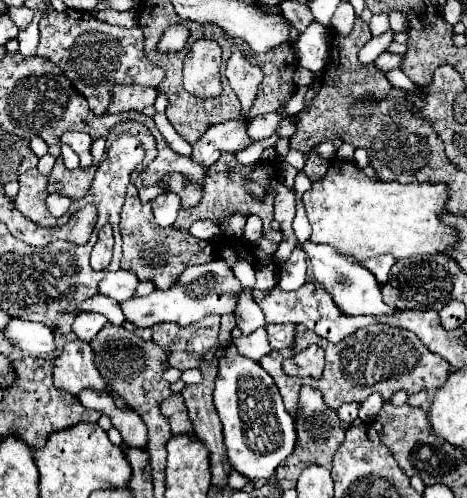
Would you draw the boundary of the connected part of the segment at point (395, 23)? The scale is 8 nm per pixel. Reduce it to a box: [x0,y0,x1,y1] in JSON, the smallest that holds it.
[388,12,408,32]

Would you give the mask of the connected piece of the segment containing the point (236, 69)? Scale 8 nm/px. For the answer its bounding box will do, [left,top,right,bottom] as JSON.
[226,52,262,116]

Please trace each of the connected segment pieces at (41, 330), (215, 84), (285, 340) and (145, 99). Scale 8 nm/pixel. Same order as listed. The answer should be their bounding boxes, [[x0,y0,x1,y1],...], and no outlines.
[[4,318,60,358],[183,38,222,100],[266,324,294,350],[108,86,156,116]]

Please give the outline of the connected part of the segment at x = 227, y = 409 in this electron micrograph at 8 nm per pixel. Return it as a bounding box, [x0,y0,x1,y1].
[214,342,296,480]

